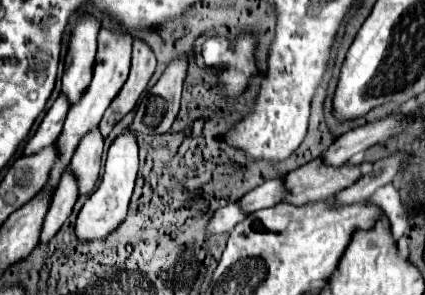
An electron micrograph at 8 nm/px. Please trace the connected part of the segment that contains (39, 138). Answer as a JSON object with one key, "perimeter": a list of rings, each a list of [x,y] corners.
{"perimeter":[[[61,92],[59,98],[53,102],[53,106],[47,110],[43,122],[39,124],[35,136],[27,142],[23,154],[35,154],[39,152],[43,146],[49,146],[51,142],[57,140],[57,136],[61,134],[61,128],[63,128],[63,122],[65,122],[65,116],[67,116],[67,110],[69,110],[69,100],[67,96]]]}

